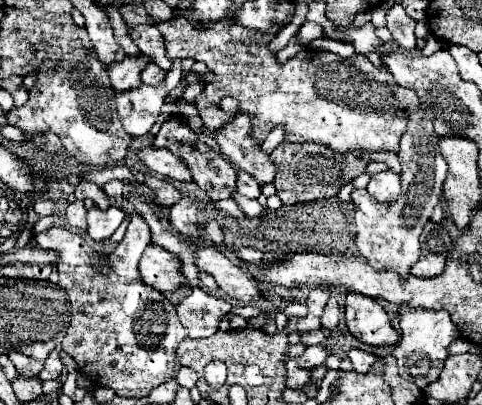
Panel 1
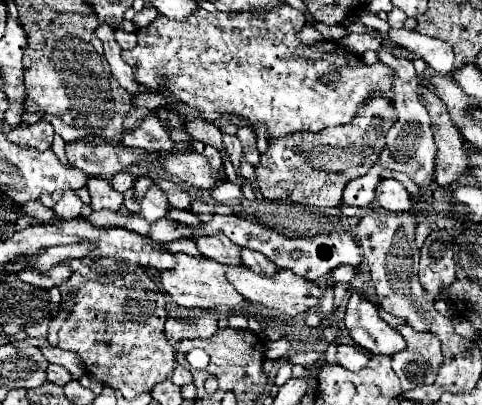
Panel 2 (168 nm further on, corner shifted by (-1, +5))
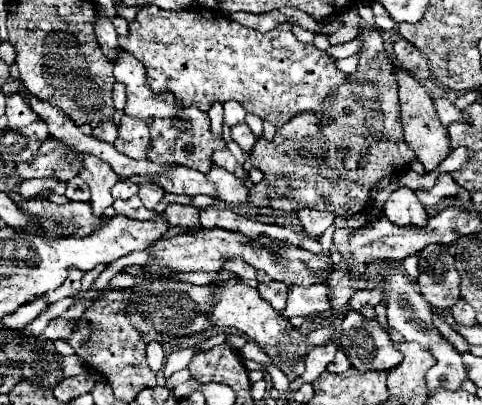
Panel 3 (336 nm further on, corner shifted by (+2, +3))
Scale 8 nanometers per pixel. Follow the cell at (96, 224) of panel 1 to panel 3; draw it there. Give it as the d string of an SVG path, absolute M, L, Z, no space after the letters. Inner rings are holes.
M84 156L84 168L80 172L80 178L90 186L90 206L94 214L102 216L104 210L114 202L110 188L118 182L118 176L112 174L112 168L104 160L96 156Z

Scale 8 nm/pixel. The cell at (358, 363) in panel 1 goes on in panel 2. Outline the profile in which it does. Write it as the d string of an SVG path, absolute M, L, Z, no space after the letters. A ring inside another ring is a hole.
M347 344L337 346L337 364L347 370L361 370L367 364L367 360L369 356L357 346L347 346Z

